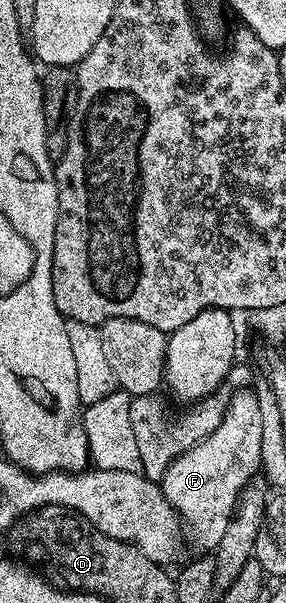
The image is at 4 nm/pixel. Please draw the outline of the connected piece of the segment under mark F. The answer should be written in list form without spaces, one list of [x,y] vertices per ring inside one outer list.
[[[236,391],[227,402],[225,417],[217,429],[196,445],[169,463],[168,470],[162,480],[162,488],[170,507],[174,507],[185,526],[192,528],[192,537],[201,545],[201,550],[215,550],[216,545],[226,535],[226,527],[230,527],[230,519],[234,515],[236,505],[240,501],[240,492],[246,488],[257,475],[262,455],[262,422],[258,409],[258,399],[252,391]]]

